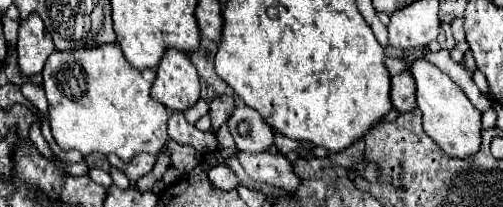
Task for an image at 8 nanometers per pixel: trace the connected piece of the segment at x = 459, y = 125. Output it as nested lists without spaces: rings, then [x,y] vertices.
[[[424,59],[416,61],[410,71],[416,79],[416,101],[424,115],[424,131],[450,157],[464,159],[478,153],[482,143],[482,113],[468,101],[464,91],[444,71]]]

